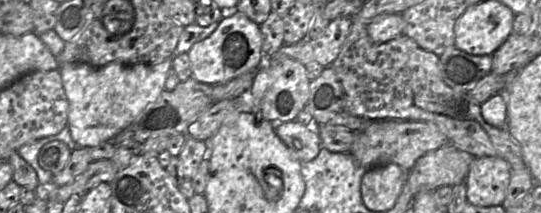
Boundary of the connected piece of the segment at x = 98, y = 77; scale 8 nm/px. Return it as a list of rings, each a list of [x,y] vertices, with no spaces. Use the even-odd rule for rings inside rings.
[[[170,57],[157,64],[127,65],[112,62],[103,67],[92,67],[83,62],[71,62],[60,65],[60,75],[68,100],[68,127],[78,147],[92,148],[111,139],[134,122],[144,110],[154,103],[165,90],[165,81],[172,69]]]

